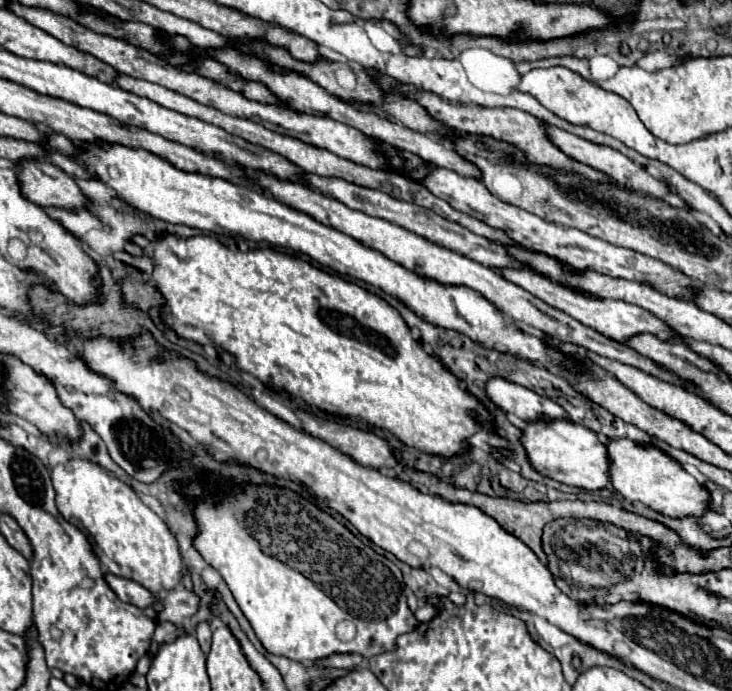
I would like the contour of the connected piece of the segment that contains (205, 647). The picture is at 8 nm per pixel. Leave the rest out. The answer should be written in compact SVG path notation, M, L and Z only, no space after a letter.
M199 623L195 629L195 635L197 635L197 641L201 645L201 651L207 655L211 649L211 627L207 623Z

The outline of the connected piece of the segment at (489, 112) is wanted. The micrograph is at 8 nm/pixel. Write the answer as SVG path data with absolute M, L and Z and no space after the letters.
M411 85L411 89L403 89L403 93L407 93L407 97L415 99L435 121L443 123L445 127L451 127L455 131L469 131L469 133L479 133L479 135L491 135L495 139L503 139L503 141L509 141L513 145L517 145L531 163L537 163L537 165L549 165L549 167L555 167L555 169L565 169L565 171L571 171L571 173L581 173L593 181L611 181L607 175L587 167L587 165L581 165L573 159L569 159L567 155L563 155L557 147L551 145L551 141L547 139L547 133L543 129L543 121L525 113L525 111L519 111L519 109L511 109L511 107L481 107L481 105L463 105L463 103L451 103L451 101L445 101L443 97L431 93L431 91L425 91L425 89L419 89L415 85Z

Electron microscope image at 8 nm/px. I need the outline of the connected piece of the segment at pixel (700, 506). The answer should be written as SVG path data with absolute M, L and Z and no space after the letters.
M611 441L607 443L607 455L611 457L611 481L609 485L629 501L641 501L643 505L681 519L687 515L705 515L709 511L707 507L707 491L699 485L695 477L691 477L687 471L679 467L669 455L661 453L653 445L639 445L637 441Z

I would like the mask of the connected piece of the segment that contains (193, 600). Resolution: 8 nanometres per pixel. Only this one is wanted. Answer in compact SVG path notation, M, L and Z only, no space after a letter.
M177 585L173 591L163 595L163 611L159 621L183 623L199 611L199 597L193 591L187 591L183 585Z

